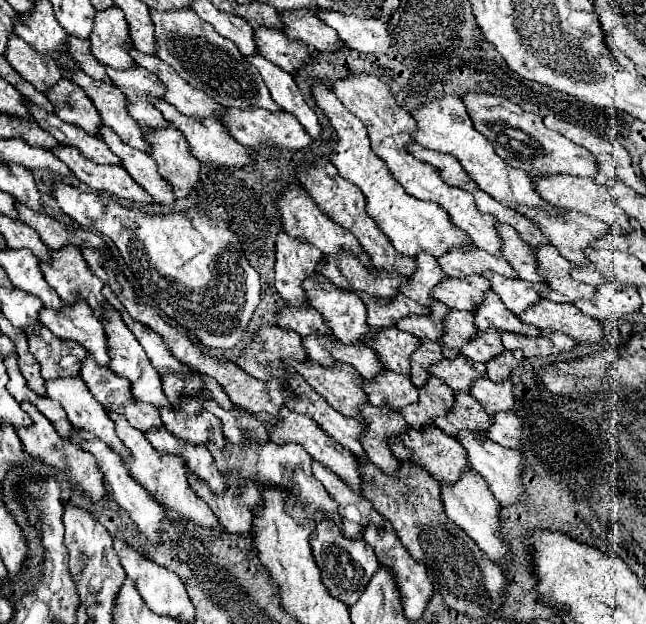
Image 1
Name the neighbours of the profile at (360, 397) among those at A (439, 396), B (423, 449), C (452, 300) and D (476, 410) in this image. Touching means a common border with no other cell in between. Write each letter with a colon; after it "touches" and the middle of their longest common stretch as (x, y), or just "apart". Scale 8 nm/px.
A: apart
B: apart
C: apart
D: apart

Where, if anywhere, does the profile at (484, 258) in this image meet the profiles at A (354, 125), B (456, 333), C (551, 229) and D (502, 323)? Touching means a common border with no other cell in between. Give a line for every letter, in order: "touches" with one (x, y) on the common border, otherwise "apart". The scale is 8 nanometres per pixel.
A: touches (455, 250)
B: apart
C: apart
D: apart

